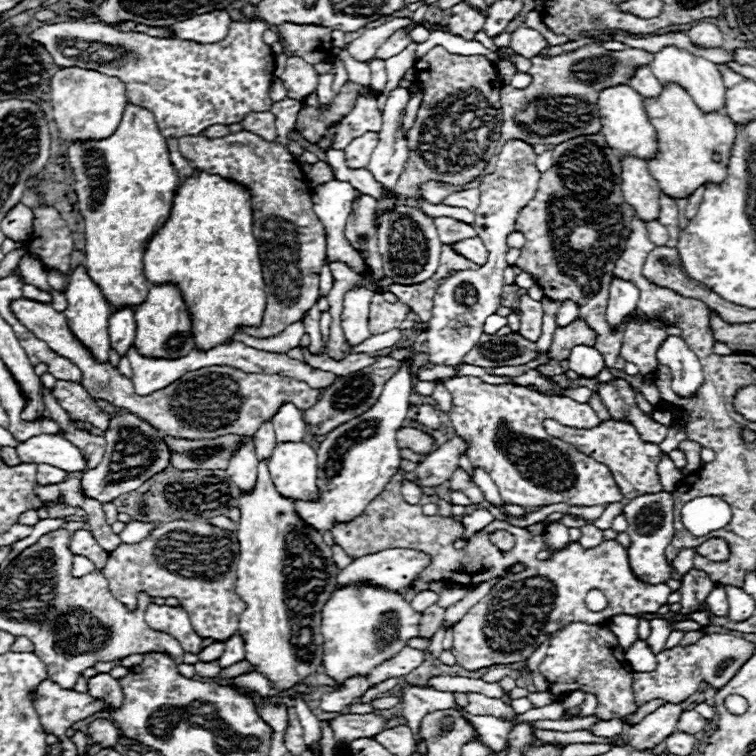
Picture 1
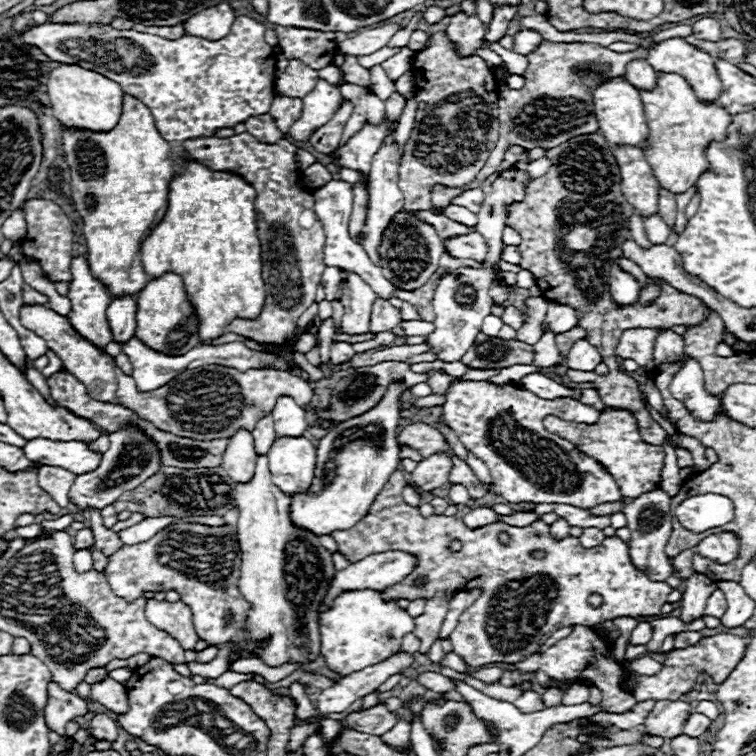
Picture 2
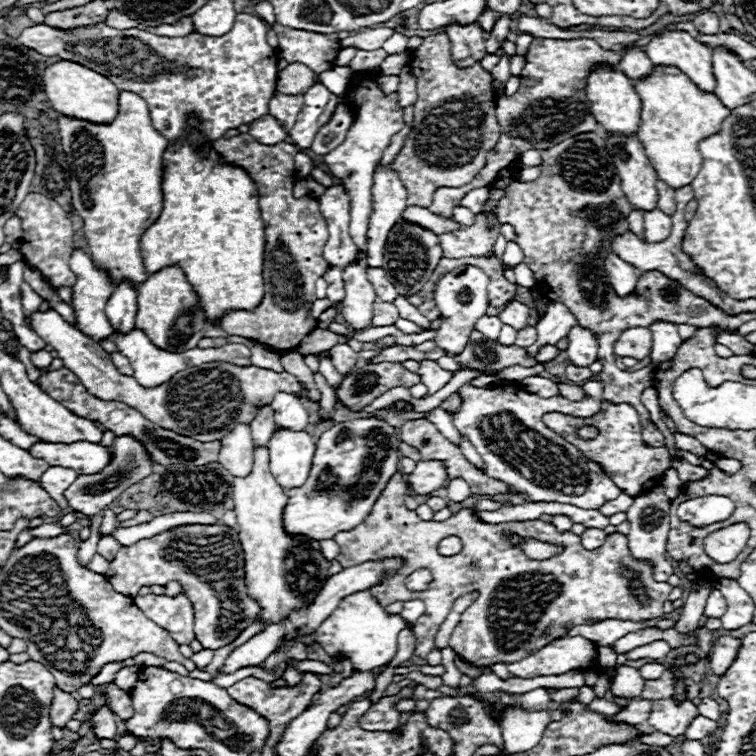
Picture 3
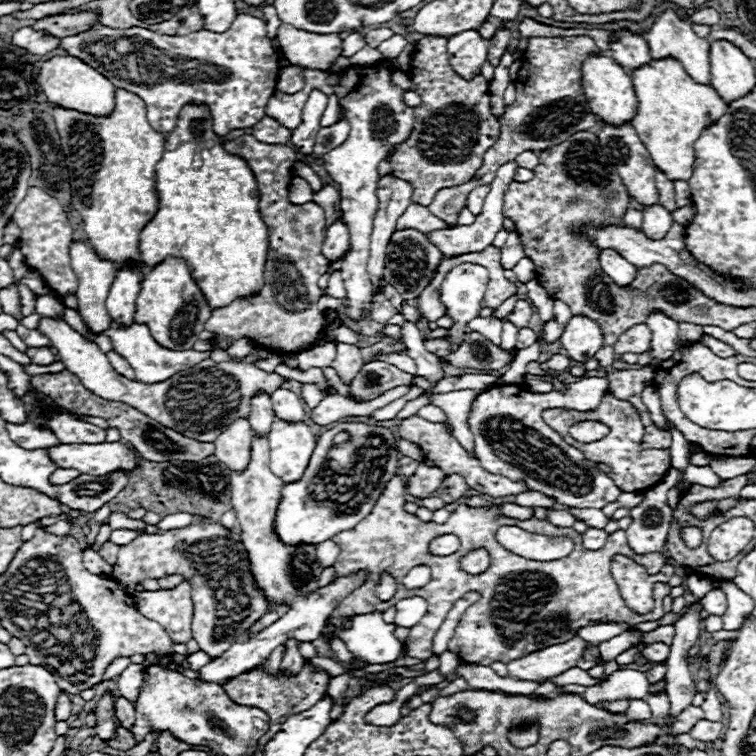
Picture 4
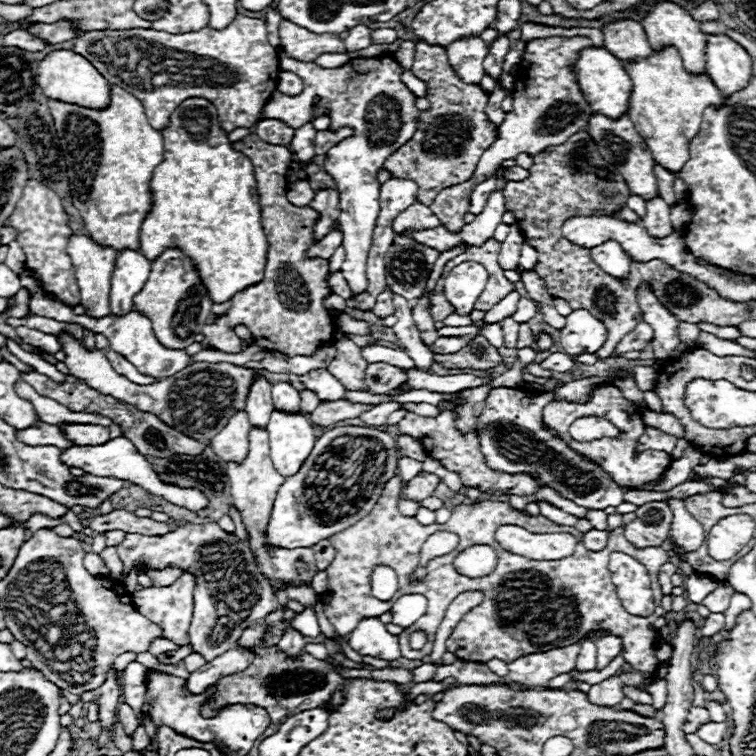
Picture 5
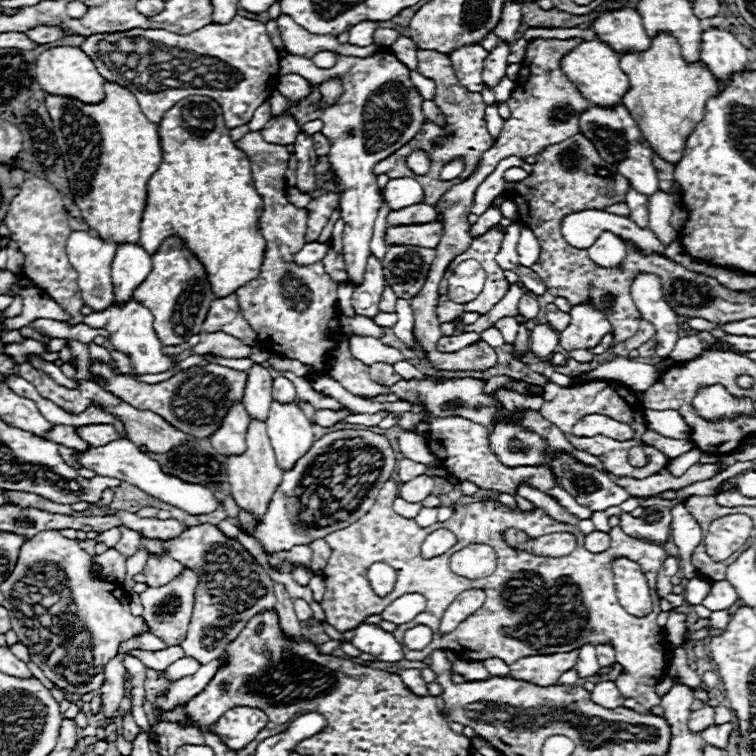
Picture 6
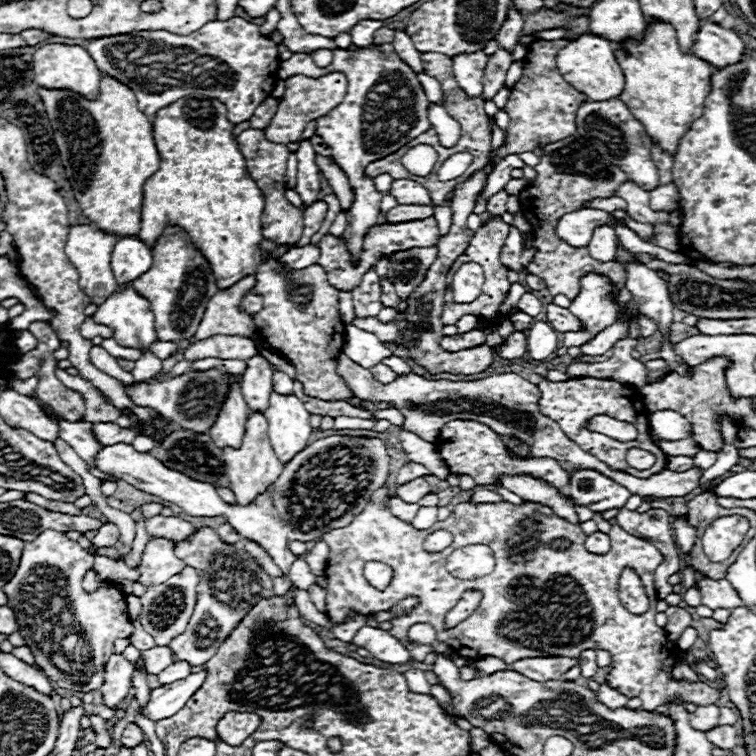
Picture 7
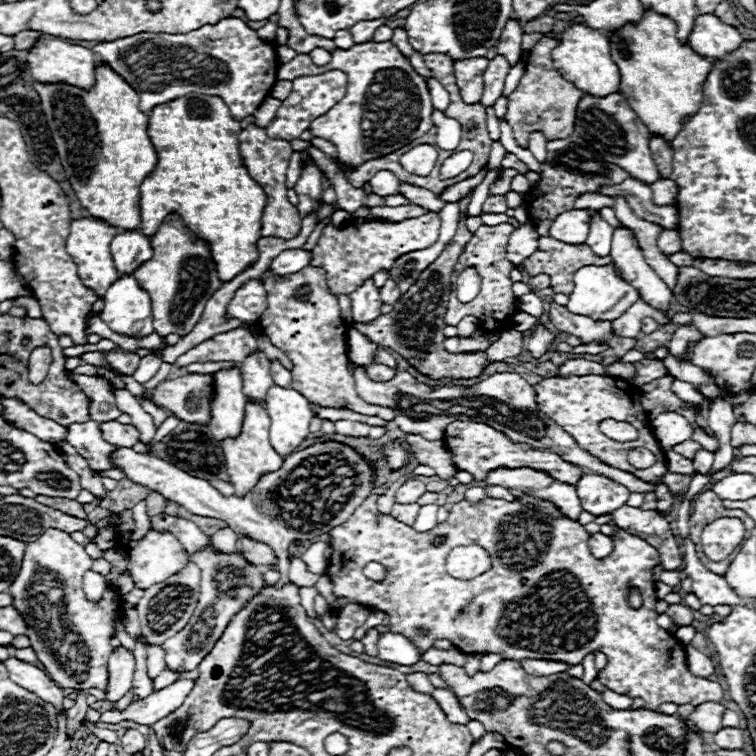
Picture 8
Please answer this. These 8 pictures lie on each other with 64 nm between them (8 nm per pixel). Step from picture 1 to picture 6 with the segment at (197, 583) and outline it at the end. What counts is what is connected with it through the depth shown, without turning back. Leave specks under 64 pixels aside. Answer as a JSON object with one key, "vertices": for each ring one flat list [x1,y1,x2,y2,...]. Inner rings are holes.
{"vertices":[[214,524,190,526,180,536,168,540,142,538,138,532,128,528,120,528,120,530,122,530,122,538,114,548,120,554,124,554,124,558,130,558,140,548,144,548,148,554,166,552,170,558,176,558,186,568,198,574,200,582,196,588,194,612,192,612,186,640,180,646,184,648,186,656,192,656,202,664,208,664,212,662,212,658,218,658,228,648,228,644,236,638,236,634,240,634,240,630,250,622,252,616,276,606,276,596,272,590,274,582,270,574,236,538,224,536]]}

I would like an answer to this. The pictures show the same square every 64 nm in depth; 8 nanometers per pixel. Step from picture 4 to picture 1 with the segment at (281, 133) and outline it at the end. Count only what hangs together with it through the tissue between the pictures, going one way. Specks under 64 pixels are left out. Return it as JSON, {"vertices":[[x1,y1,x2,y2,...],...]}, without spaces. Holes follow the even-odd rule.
{"vertices":[[252,112,248,114,240,124,244,130,250,130,254,134,258,134,260,138,274,142,276,140,276,118,269,112]]}

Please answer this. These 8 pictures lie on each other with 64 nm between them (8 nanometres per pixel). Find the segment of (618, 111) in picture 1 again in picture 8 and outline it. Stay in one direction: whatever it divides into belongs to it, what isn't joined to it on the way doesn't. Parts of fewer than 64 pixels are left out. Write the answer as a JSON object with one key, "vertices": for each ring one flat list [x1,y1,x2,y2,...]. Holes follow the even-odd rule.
{"vertices":[[570,24,560,34,560,46,552,50,552,60,556,70,584,94,596,94,596,98,604,98,604,94,614,94,620,90,620,70,612,60,608,38,586,24]]}

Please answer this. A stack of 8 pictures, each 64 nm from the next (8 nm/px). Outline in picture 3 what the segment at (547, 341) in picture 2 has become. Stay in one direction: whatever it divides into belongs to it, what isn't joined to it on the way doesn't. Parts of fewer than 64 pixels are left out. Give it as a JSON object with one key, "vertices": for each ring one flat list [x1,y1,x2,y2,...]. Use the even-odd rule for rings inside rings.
{"vertices":[[544,344,538,354,536,354,536,362,538,364,546,364,546,362,552,362,558,358,558,348,552,346,552,344]]}

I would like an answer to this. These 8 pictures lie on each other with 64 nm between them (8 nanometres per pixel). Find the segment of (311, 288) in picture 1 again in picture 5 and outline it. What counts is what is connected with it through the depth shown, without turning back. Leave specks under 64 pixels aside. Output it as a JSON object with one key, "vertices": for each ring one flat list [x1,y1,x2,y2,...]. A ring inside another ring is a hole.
{"vertices":[[250,134,234,142,232,148,246,154,254,166,258,194,262,196,262,226,270,248,262,282,238,292,224,316,204,324,202,344,222,352,236,352,238,336,234,328,244,324,252,332,254,340,268,340,260,342,266,350,278,350,286,356,314,354,322,344,332,342,330,332,334,332,332,314,322,306,322,300,332,294,324,280,328,274,328,260,306,258,306,250,318,242,314,240,314,222,318,220,318,212,310,206,296,208,286,200,288,170,294,160,288,146,268,146,268,142,256,138,256,134]]}

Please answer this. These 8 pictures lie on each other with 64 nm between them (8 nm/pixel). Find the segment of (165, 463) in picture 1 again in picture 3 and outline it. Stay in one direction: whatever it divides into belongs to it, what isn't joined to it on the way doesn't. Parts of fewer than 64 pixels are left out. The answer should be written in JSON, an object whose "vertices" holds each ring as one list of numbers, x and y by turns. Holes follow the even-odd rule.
{"vertices":[[116,436,114,438,114,454,112,454,112,460,110,464,98,472,98,474,90,474,90,476,78,476,72,486,64,492,66,500,68,500,68,506,72,506,72,510,76,512,82,512,86,516,96,516,100,514,102,510,106,510,128,486,144,480,148,474,152,474,152,458,150,454,146,452,146,448,132,436]]}

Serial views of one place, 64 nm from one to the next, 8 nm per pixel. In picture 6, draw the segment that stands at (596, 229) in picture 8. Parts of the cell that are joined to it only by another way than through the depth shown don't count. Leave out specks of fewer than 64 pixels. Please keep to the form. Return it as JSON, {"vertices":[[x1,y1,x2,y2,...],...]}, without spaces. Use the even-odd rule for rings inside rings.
{"vertices":[[604,232,590,248,588,248,588,256,606,268,614,268,614,266,622,266,624,258,628,254,628,248,622,244,622,240,610,232]]}

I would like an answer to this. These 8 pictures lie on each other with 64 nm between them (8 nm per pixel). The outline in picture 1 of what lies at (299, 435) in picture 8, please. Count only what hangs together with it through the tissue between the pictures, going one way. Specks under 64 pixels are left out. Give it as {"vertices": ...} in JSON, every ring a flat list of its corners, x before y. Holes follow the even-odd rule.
{"vertices":[[306,442,278,444,268,460,276,490,290,500,318,500,316,452]]}

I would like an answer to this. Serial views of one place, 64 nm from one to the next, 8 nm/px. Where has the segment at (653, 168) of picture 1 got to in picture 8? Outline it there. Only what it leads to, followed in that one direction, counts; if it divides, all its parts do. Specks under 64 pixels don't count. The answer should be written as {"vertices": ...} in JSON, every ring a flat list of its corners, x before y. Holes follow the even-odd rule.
{"vertices":[[646,10,638,26,624,26,616,34,610,34,612,58,620,68,620,94,628,98,636,116,648,126,652,134,660,134,672,146,682,120,700,110,704,98,704,82,712,62,698,56,688,44,680,44,676,38,676,24,652,10]]}

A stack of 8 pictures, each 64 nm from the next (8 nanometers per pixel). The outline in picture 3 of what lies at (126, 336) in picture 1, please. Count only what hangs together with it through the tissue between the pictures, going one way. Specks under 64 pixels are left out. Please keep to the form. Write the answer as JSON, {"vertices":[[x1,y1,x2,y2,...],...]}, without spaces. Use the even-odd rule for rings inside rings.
{"vertices":[[122,282,114,288,114,292,106,304,106,316,116,332,128,334,128,330,134,330,136,288,132,288,130,282]]}

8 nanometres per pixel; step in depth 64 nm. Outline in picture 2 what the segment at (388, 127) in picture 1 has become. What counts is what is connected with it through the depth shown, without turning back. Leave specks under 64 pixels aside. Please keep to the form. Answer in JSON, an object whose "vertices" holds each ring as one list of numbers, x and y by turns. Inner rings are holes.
{"vertices":[[394,92,394,94,384,102,384,106,386,106,386,118,394,122,394,120,398,120,398,118,402,116,402,110,404,110,404,106,406,106,406,100,404,100,402,94],[390,130,384,138,384,146,380,146,380,150,372,158,372,166,370,166,370,210,368,210,368,220,366,220,366,228,364,228,366,230,366,240,364,240,362,246,366,248,368,256,374,264,380,262,378,246,380,246,384,228,388,226,388,222,392,220,394,214,404,210,404,196,398,188,400,158,402,158,402,148,398,148,398,144,394,142,394,130]]}

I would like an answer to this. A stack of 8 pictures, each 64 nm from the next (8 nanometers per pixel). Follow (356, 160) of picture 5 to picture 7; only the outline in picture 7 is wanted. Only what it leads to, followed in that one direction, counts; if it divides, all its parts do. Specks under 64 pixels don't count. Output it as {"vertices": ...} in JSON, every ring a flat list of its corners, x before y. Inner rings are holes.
{"vertices":[[372,44,372,46,362,48,360,52,346,52,346,50,336,48,334,50,334,60,326,68,318,68,312,62,312,56,308,56,308,54,292,54,288,60,280,62,278,78,288,78,288,76,294,76,294,74,302,74,302,76,308,76,308,78,320,78,320,76,330,74,330,72,342,72,346,76,348,92,344,96,344,102,340,102,340,106,332,108,328,114,318,118,316,134,322,136,324,142,330,146,330,150,332,150,330,158,344,170,344,174,348,176,348,182,350,182,350,186,354,190,354,204,348,210,344,210,346,220,348,220,348,226,346,226,346,232,344,232,344,240,346,240,346,246,348,246,352,258,358,260,360,254,362,254,364,236,376,224,378,210,380,210,380,200,384,196,384,194,380,194,376,190,374,180,372,180,372,186,366,186,366,182,362,182,362,168,366,168,374,160,380,160,380,158,396,152,398,148,408,144,412,138,416,138,422,132,426,132,430,128,430,122,428,122,428,104,430,102,426,100,424,90,422,90,414,70,406,62,402,62,398,58,398,54,394,52,392,44]]}

